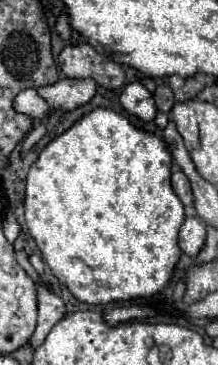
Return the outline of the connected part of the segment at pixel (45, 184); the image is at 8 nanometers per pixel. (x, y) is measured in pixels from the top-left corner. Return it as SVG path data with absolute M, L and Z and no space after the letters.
M95 109L91 113L87 113L83 119L79 119L69 131L65 131L63 135L59 135L57 139L53 139L41 153L39 159L33 163L29 175L27 175L27 189L25 189L25 219L27 219L27 229L31 233L31 237L35 239L45 263L49 265L51 273L63 283L67 285L67 289L71 291L71 295L77 301L83 301L87 305L103 305L103 303L127 302L139 297L151 297L161 293L167 283L173 277L173 269L181 257L181 249L179 249L179 227L185 221L185 213L183 213L183 203L179 201L179 197L173 193L171 187L171 153L165 145L163 139L159 139L153 133L145 133L135 129L121 113L113 111L113 109Z

